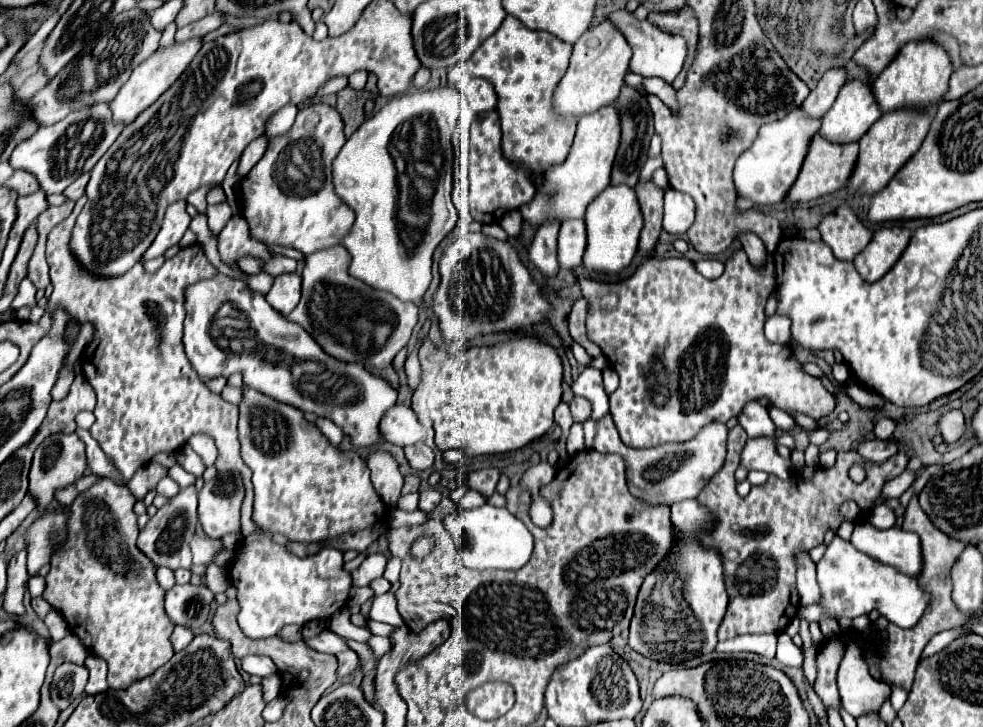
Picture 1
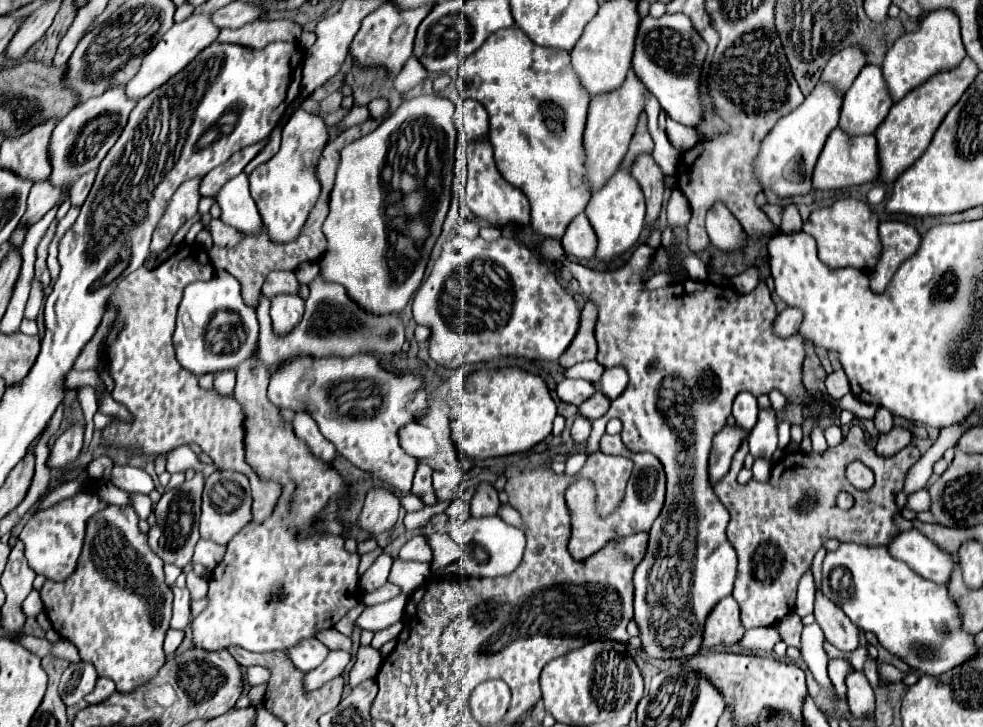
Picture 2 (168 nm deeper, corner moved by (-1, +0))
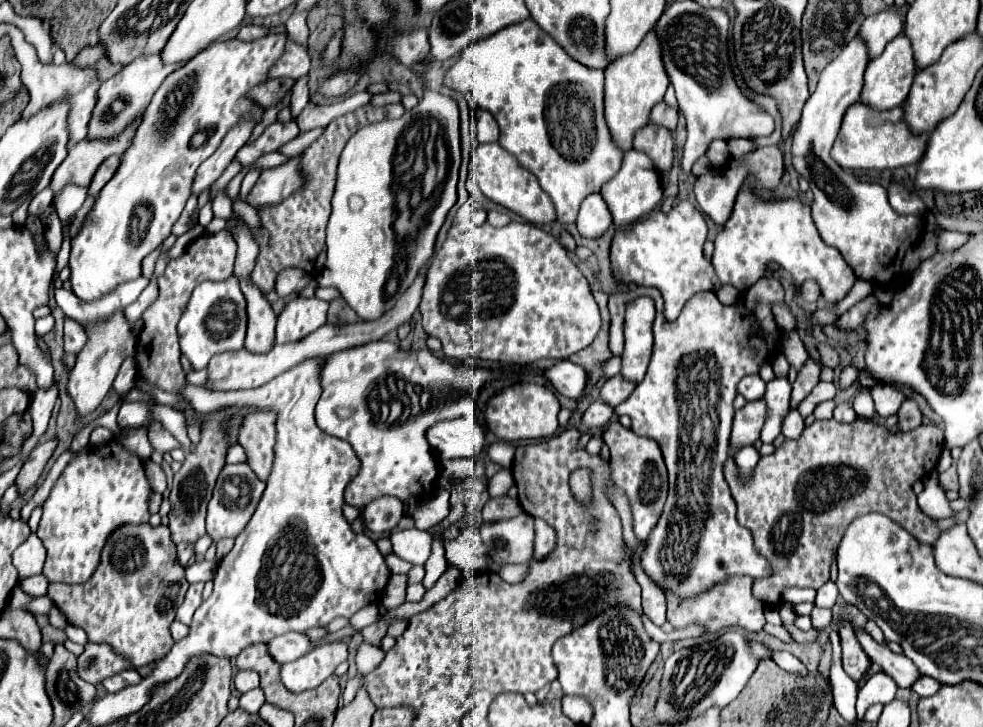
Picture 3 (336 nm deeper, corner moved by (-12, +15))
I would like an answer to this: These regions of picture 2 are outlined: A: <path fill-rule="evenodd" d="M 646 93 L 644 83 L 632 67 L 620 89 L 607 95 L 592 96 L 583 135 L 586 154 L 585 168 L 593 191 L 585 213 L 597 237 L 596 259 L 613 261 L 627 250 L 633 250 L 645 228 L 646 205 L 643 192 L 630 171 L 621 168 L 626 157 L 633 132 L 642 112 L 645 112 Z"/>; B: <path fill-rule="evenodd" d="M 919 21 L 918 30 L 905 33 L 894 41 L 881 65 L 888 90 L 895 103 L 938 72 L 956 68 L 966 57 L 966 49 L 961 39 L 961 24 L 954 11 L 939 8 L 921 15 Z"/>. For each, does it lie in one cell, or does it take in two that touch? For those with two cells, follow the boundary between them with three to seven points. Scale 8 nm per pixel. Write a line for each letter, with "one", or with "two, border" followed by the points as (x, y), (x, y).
A: two, border (620, 168), (599, 188), (593, 191)
B: one

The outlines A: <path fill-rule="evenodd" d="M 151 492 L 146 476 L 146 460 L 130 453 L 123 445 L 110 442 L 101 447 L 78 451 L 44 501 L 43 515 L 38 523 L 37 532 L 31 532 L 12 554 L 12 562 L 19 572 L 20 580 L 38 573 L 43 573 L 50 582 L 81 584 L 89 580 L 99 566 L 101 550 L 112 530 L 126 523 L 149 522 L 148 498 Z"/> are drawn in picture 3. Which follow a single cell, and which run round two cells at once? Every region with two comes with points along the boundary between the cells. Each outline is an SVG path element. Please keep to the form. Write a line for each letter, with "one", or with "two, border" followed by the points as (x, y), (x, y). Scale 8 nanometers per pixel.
A: two, border (36, 532), (35, 534), (45, 550), (42, 572)

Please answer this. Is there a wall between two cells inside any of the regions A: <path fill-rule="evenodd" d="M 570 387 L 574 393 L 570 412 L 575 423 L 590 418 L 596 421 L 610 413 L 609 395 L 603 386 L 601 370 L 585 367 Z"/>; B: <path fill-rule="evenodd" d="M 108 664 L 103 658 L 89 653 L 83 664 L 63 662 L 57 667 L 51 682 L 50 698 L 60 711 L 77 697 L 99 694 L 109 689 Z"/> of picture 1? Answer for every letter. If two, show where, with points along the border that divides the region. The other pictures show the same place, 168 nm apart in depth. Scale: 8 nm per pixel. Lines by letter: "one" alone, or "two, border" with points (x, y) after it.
A: two, border (574, 396), (582, 396), (588, 401), (591, 406), (591, 417)
B: two, border (83, 663), (87, 669), (87, 680), (83, 691), (85, 693)

